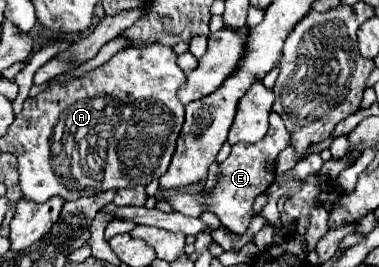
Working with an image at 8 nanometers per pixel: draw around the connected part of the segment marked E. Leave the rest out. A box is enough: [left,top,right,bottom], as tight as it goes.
[156,112,290,232]

